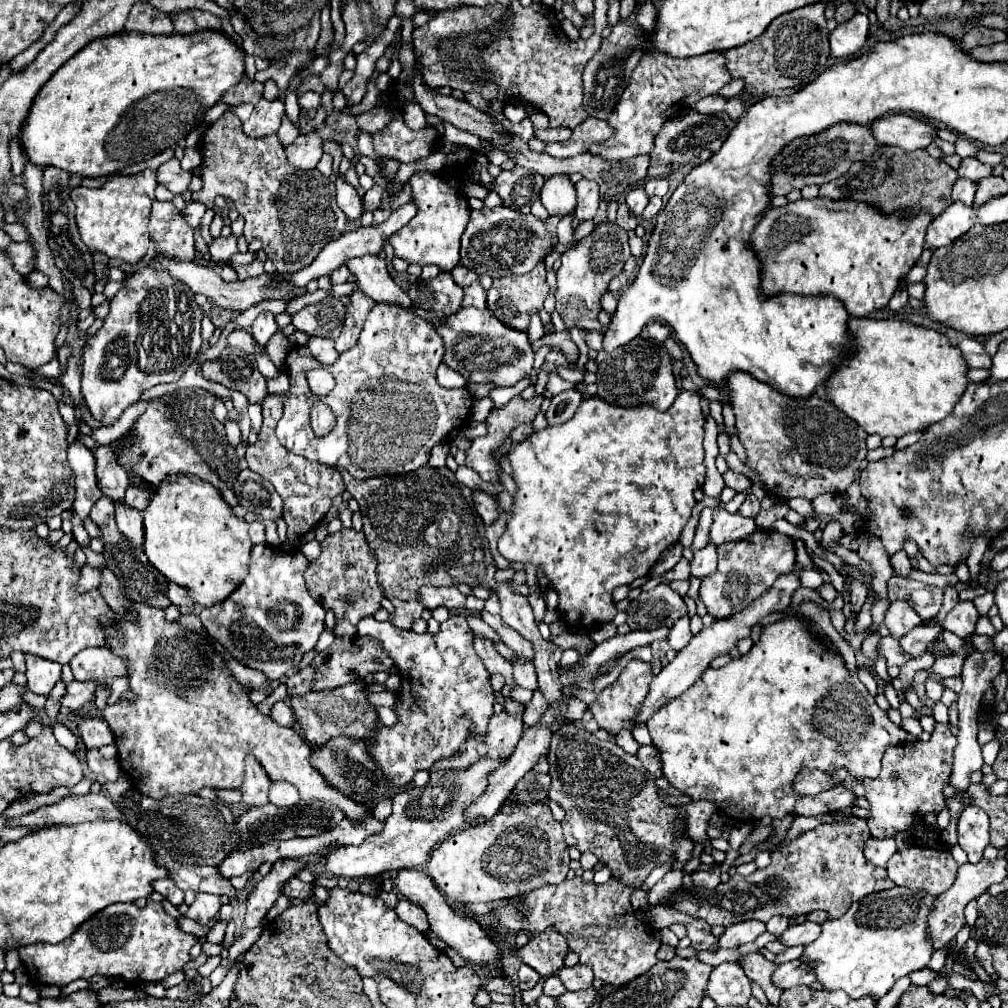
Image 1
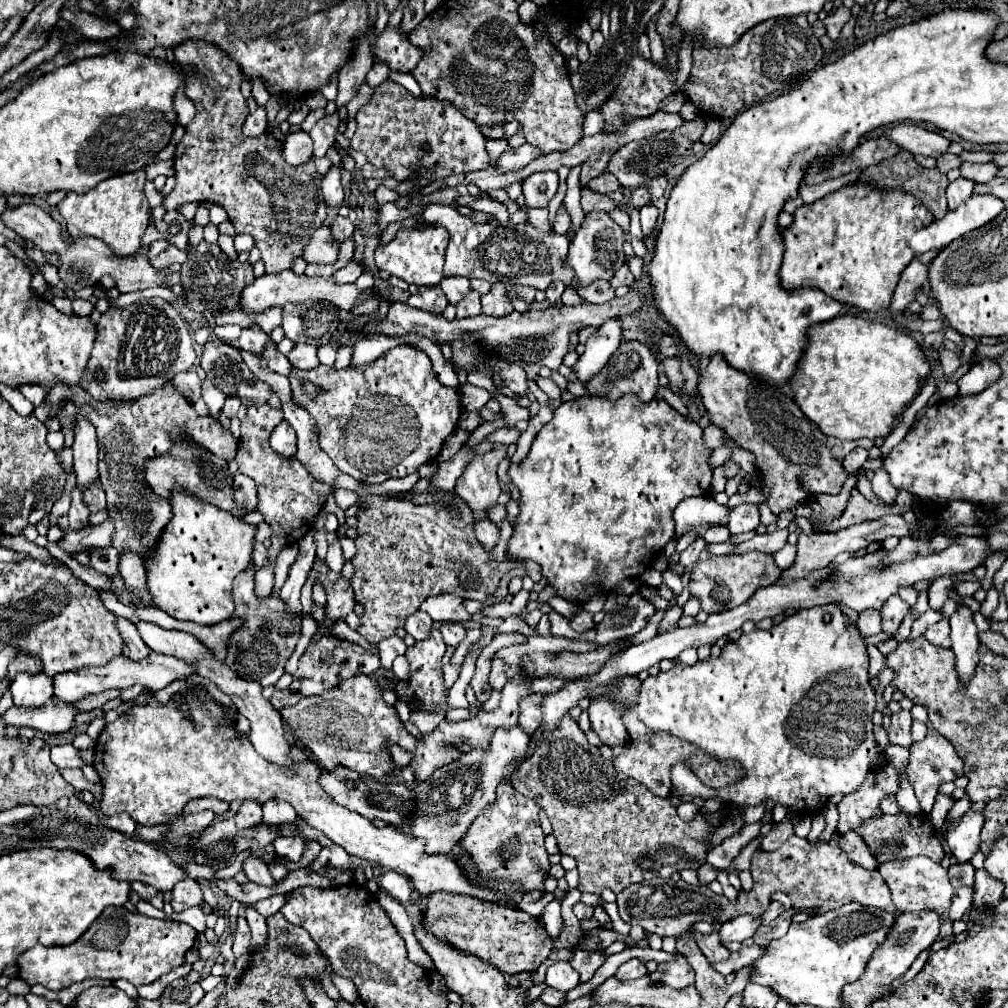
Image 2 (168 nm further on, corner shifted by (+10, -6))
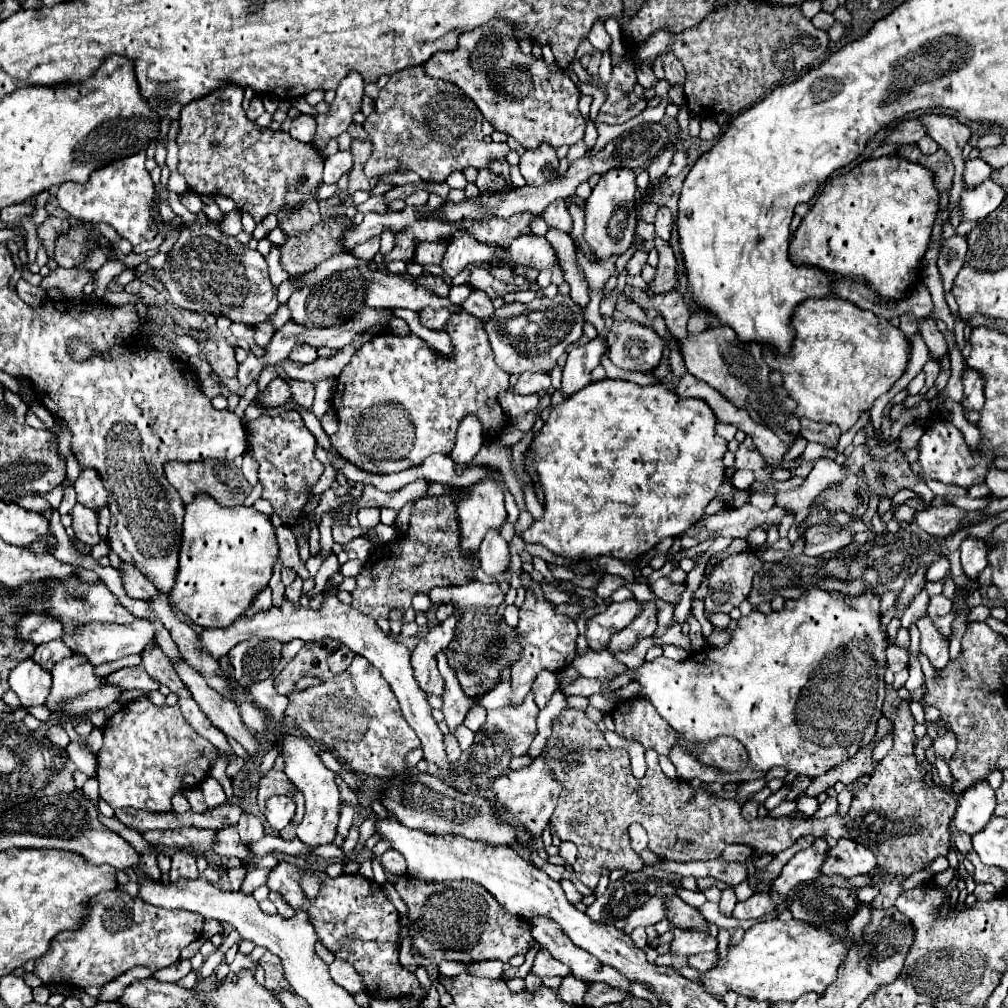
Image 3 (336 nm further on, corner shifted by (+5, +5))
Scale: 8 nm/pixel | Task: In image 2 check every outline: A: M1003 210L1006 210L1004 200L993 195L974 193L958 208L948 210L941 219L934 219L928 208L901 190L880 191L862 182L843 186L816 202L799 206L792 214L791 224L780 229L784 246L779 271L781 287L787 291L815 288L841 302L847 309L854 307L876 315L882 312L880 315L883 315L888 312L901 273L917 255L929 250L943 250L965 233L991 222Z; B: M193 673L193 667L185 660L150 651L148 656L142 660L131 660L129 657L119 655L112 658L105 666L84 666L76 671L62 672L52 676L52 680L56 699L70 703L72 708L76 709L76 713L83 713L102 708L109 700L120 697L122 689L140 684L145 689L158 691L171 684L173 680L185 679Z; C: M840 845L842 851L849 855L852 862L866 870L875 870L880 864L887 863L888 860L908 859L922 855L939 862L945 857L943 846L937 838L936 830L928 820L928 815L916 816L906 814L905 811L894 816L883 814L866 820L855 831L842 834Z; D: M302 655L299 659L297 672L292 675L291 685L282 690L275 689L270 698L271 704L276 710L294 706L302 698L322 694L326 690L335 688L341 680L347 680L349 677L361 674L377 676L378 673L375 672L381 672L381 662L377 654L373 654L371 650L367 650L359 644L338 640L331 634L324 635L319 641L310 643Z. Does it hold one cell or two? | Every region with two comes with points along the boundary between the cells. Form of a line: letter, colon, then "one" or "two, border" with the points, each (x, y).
A: two, border (934, 219), (924, 227), (921, 227), (910, 238), (910, 248), (916, 255)
B: two, border (119, 691), (116, 688), (104, 689), (96, 694), (87, 694), (71, 704)
C: two, border (854, 831), (861, 836), (879, 864)
D: one

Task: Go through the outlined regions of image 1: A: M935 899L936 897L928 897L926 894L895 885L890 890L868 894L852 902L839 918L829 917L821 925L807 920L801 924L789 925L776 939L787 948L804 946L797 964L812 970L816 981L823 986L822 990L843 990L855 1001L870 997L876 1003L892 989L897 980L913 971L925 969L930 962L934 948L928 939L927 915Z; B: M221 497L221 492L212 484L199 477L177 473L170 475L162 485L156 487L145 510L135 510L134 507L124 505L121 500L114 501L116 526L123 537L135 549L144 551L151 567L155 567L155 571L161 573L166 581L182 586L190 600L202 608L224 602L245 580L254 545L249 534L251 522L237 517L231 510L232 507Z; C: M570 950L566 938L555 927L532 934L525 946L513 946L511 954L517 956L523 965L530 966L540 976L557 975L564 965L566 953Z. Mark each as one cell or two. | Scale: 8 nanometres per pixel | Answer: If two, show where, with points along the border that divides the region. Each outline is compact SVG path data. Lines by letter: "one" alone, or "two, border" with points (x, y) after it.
A: two, border (821, 925), (818, 935), (809, 943), (803, 945)
B: two, border (142, 511), (143, 531), (144, 550)
C: one

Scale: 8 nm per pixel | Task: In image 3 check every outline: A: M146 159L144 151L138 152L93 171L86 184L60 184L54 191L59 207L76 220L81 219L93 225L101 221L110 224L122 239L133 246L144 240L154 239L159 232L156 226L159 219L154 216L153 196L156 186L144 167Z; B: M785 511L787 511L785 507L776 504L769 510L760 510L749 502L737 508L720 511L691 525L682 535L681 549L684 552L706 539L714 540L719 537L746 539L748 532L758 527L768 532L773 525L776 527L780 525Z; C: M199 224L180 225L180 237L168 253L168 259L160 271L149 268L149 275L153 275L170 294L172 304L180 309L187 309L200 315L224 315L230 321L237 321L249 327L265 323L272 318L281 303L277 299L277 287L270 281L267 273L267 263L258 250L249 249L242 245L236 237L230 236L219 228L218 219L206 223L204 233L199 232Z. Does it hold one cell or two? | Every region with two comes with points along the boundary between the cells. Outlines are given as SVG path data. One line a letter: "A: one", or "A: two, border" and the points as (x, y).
A: one
B: one
C: one

